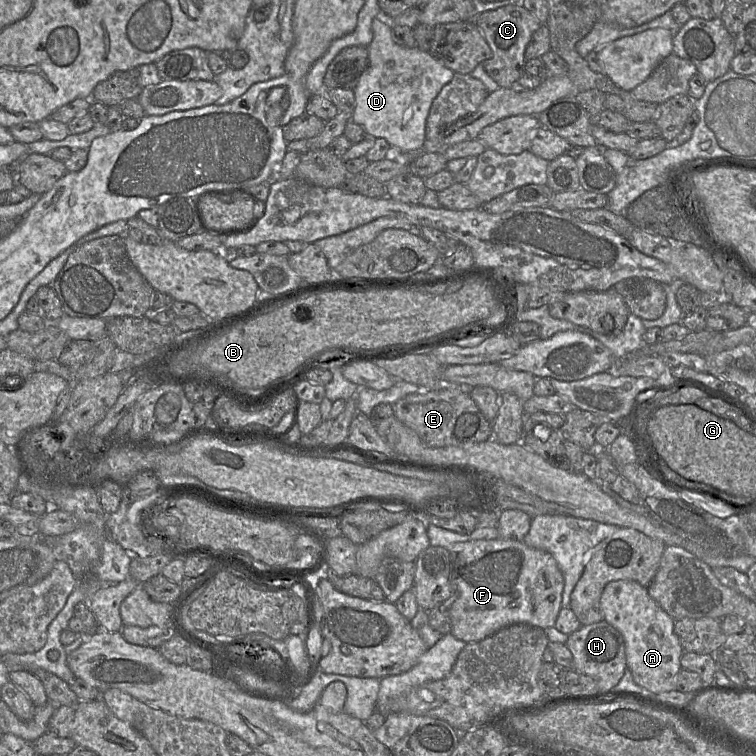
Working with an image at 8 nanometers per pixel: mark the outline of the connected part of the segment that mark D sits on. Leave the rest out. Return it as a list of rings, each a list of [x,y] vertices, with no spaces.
[[[380,10],[372,21],[373,39],[367,47],[368,66],[354,89],[355,108],[351,120],[361,125],[368,137],[384,138],[392,147],[393,154],[418,155],[423,149],[427,117],[433,100],[443,86],[452,80],[455,72],[417,46],[408,48],[396,43],[393,40],[391,27]]]

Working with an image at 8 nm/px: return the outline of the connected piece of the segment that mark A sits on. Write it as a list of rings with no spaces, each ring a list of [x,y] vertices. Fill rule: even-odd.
[[[630,580],[611,581],[604,587],[601,595],[603,618],[623,636],[627,668],[634,681],[651,693],[662,693],[676,689],[676,675],[682,669],[680,660],[684,648],[674,631],[675,620],[651,598],[647,587]]]

